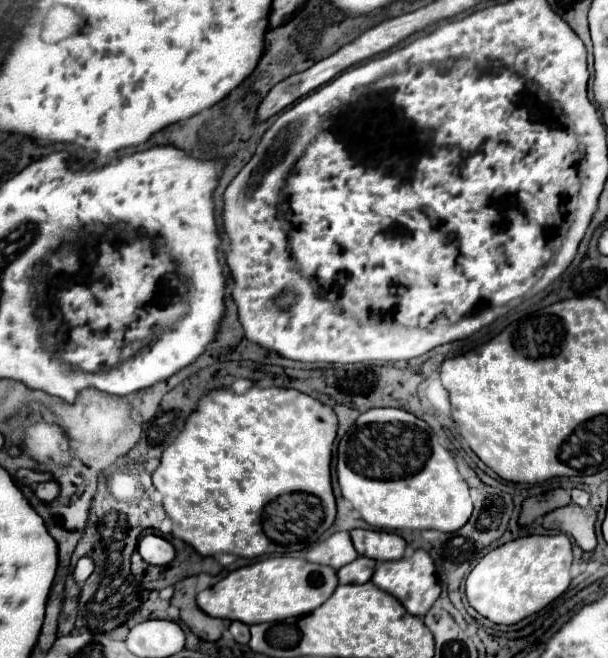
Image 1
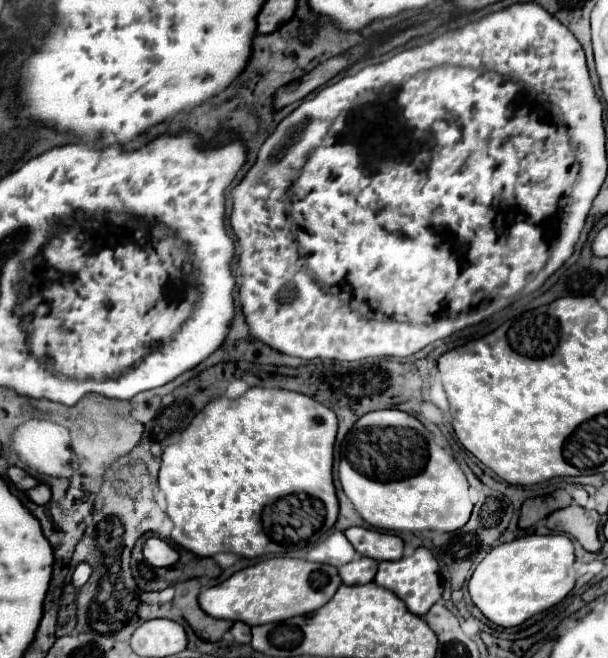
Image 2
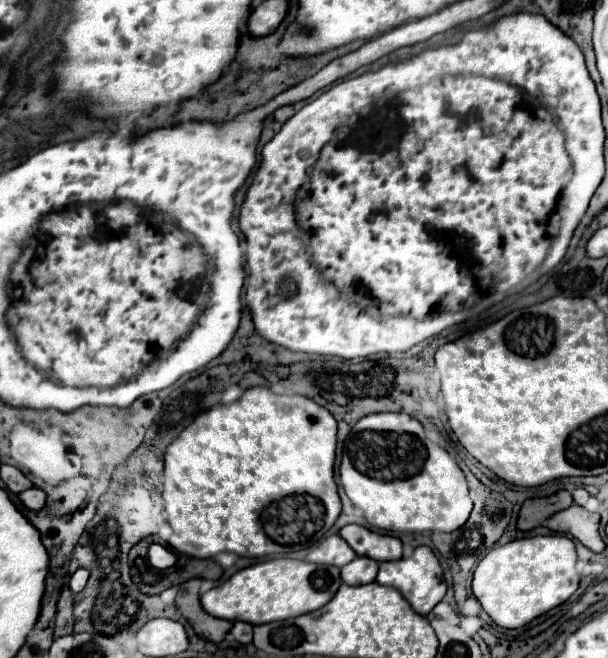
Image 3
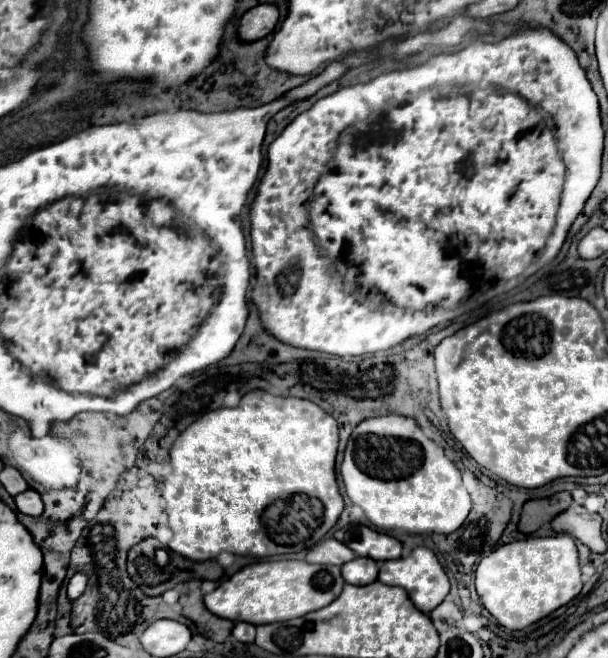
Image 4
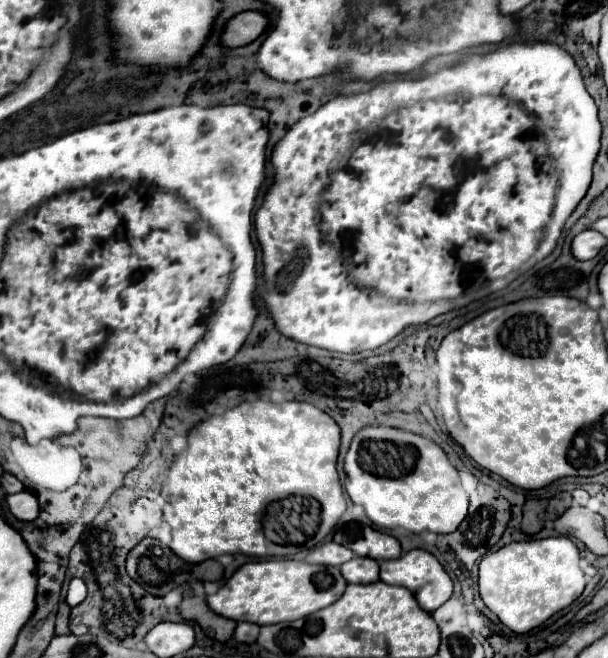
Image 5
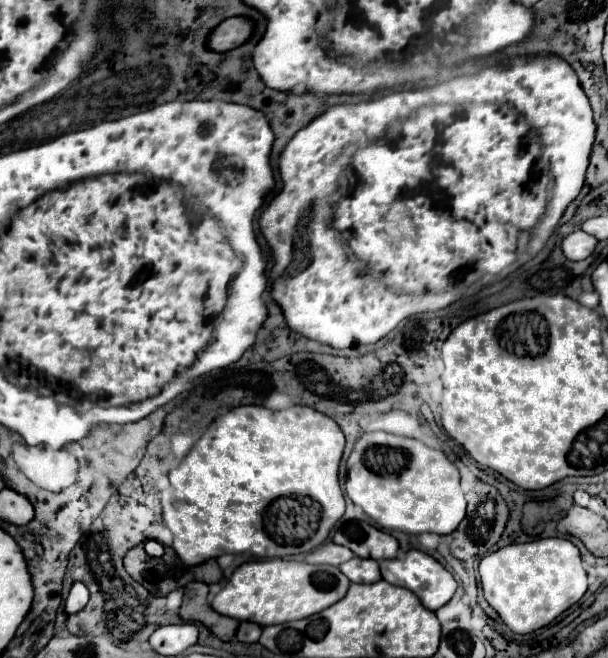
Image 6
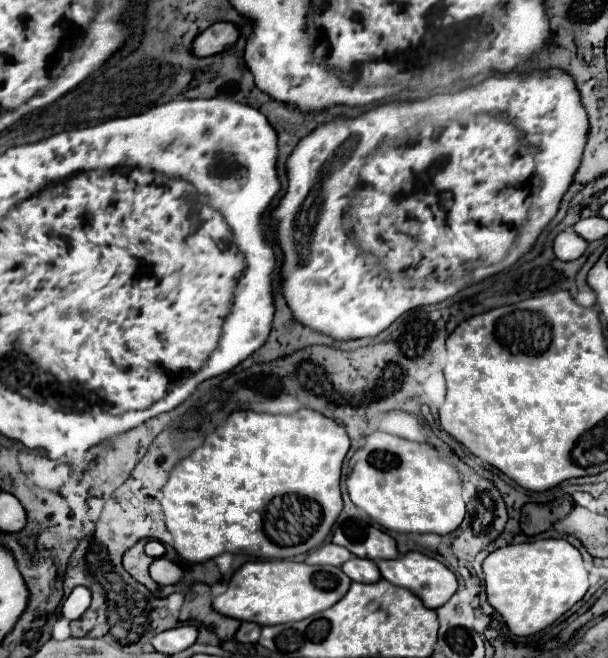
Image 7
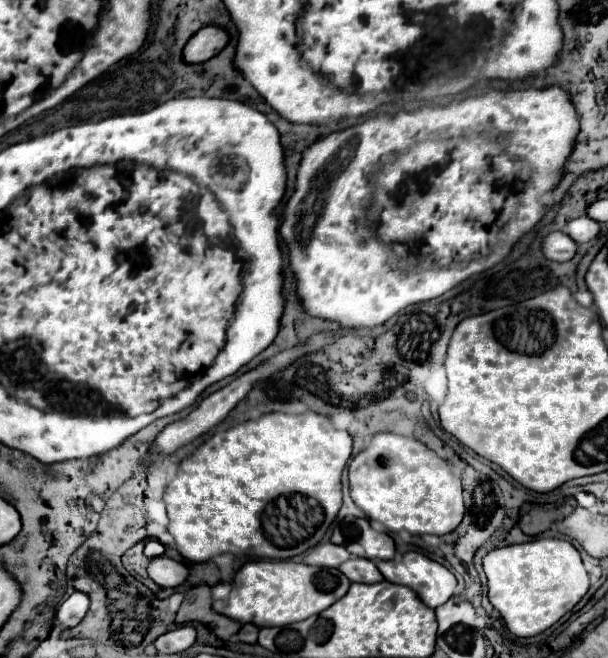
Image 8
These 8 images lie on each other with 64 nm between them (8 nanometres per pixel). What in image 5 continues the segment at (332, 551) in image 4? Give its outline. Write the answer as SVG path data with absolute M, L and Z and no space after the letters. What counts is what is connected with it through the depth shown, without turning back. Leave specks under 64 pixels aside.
M324 542L316 548L312 548L306 556L306 562L310 564L330 564L330 566L340 566L344 562L348 562L354 556L354 552L350 552L350 548L336 544L336 542Z

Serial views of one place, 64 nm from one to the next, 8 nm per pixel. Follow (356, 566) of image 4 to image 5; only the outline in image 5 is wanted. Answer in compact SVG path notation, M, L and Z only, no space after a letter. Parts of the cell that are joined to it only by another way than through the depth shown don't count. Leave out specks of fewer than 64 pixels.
M354 556L346 564L340 566L342 576L352 584L368 584L368 582L378 582L378 562L372 558L360 558Z

